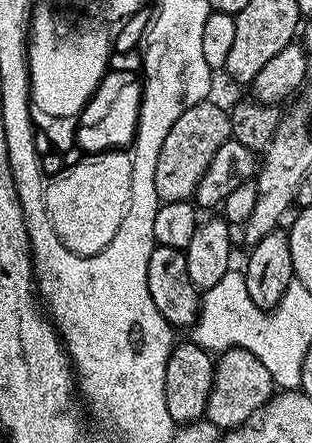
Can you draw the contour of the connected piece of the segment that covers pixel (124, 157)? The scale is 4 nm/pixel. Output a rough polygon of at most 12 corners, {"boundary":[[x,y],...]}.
{"boundary":[[100,151],[45,185],[48,220],[101,254],[131,202],[132,155]]}

